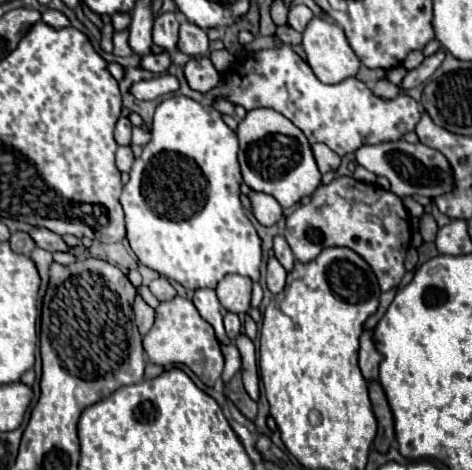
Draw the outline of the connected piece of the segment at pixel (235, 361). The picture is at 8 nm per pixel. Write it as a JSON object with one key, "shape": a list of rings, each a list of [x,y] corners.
{"shape":[[[221,343],[221,353],[223,353],[223,359],[225,359],[223,381],[229,383],[229,379],[241,369],[241,355],[239,355],[239,349],[235,347],[235,343],[229,343],[229,345]]]}

